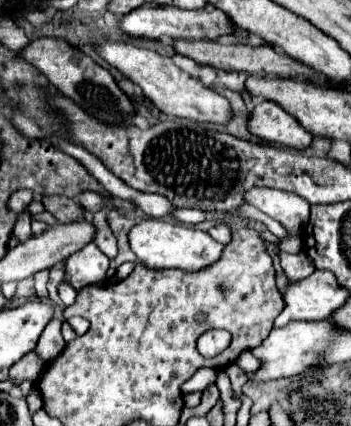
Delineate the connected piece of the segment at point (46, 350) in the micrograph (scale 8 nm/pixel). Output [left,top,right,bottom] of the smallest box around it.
[36,318,66,362]

